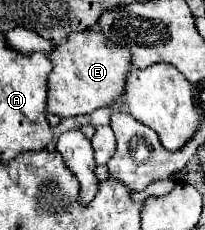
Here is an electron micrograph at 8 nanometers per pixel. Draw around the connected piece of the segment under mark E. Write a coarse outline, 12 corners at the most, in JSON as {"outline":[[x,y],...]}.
{"outline":[[98,31],[48,53],[48,113],[76,117],[124,91],[130,53]]}

